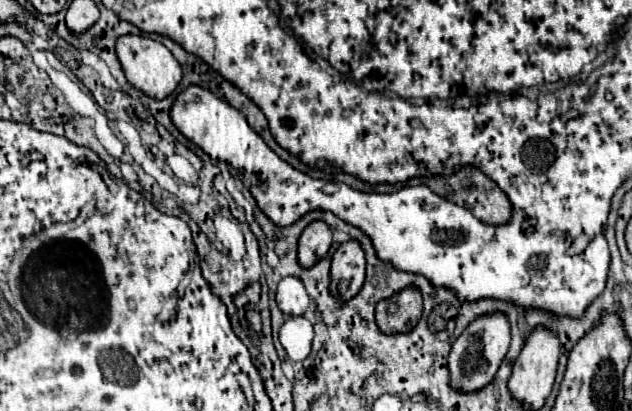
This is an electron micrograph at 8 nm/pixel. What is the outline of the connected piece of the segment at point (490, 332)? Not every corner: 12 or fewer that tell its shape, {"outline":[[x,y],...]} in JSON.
{"outline":[[505,316],[473,320],[451,346],[449,386],[491,384],[511,340]]}

